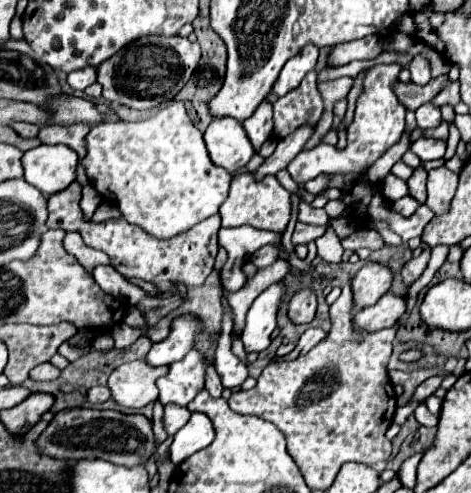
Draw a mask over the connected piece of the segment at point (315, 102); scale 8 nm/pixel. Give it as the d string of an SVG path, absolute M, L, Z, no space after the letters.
M311 71L297 89L273 103L273 135L277 139L287 137L301 125L315 127L319 123L323 113L323 99L315 81L317 73Z

